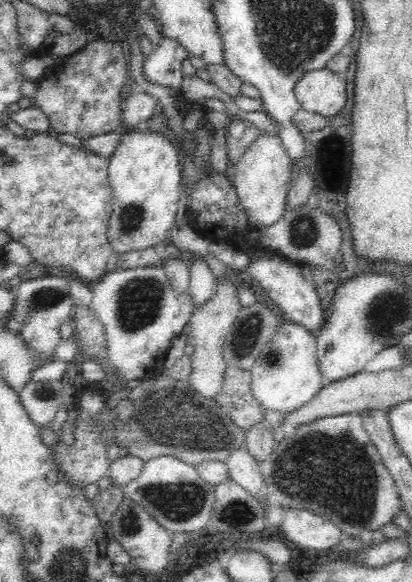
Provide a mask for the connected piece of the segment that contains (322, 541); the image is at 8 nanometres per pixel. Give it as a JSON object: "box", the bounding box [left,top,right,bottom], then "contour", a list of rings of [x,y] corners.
{"box":[280,508,343,550],"contour":[[[285,508],[285,513],[286,517],[283,519],[280,529],[295,546],[304,549],[326,550],[340,542],[340,536],[342,536],[343,532],[332,521],[324,519],[324,516],[305,509]]]}

